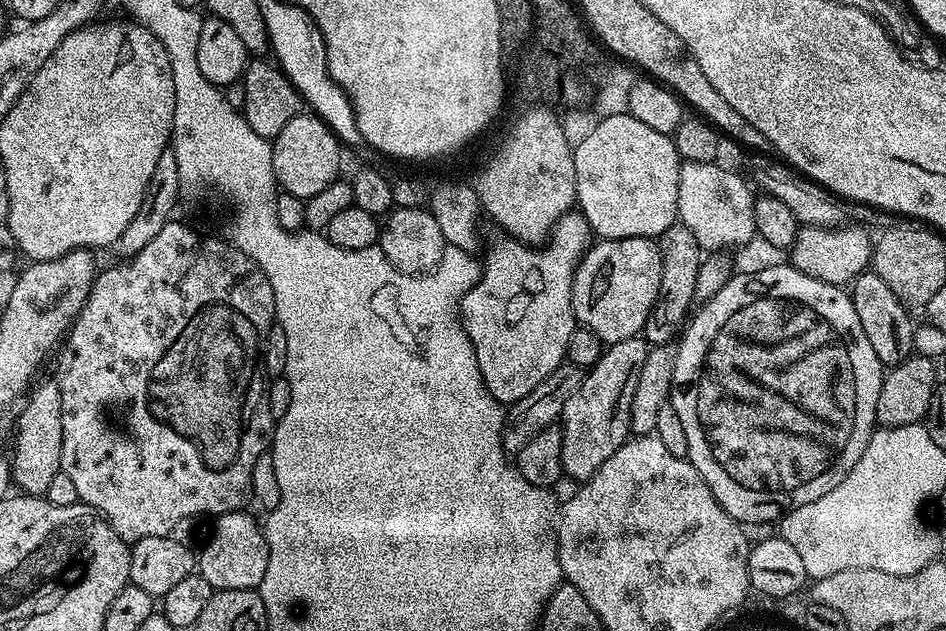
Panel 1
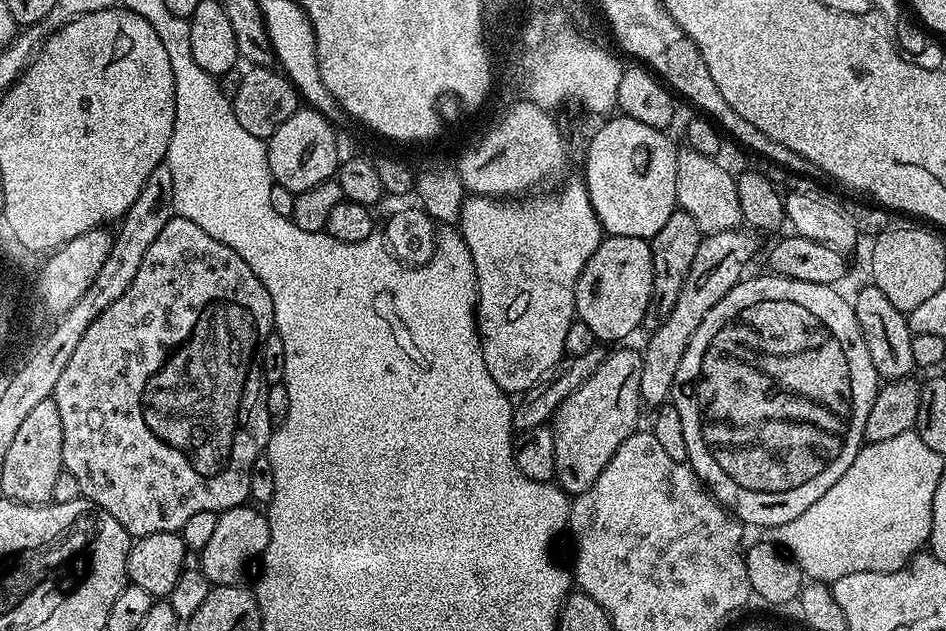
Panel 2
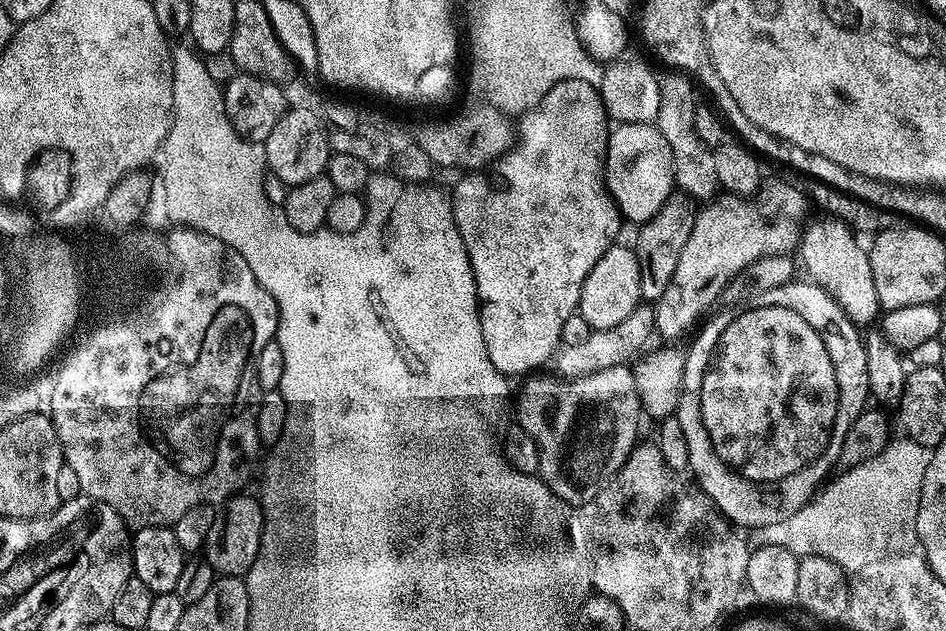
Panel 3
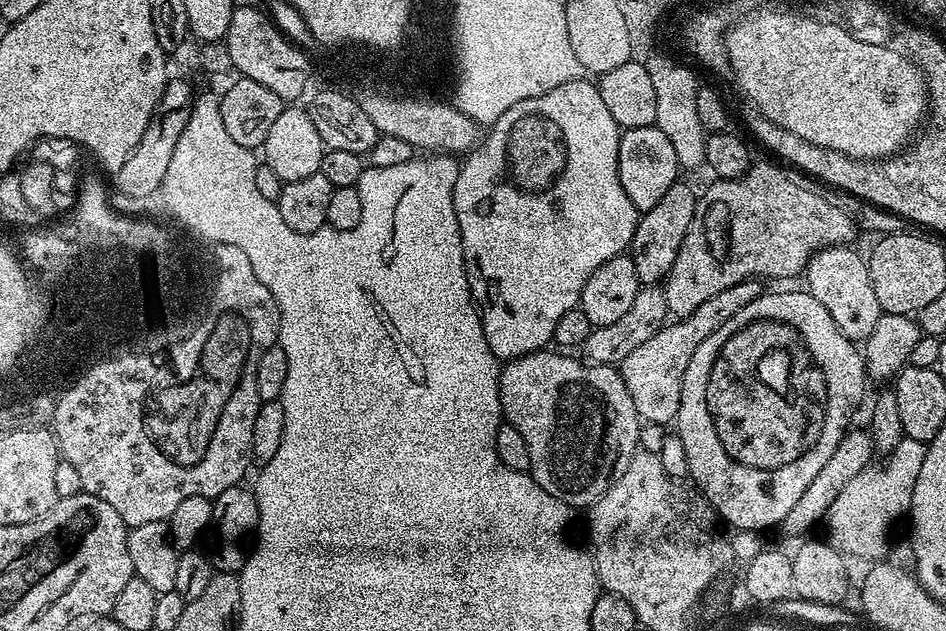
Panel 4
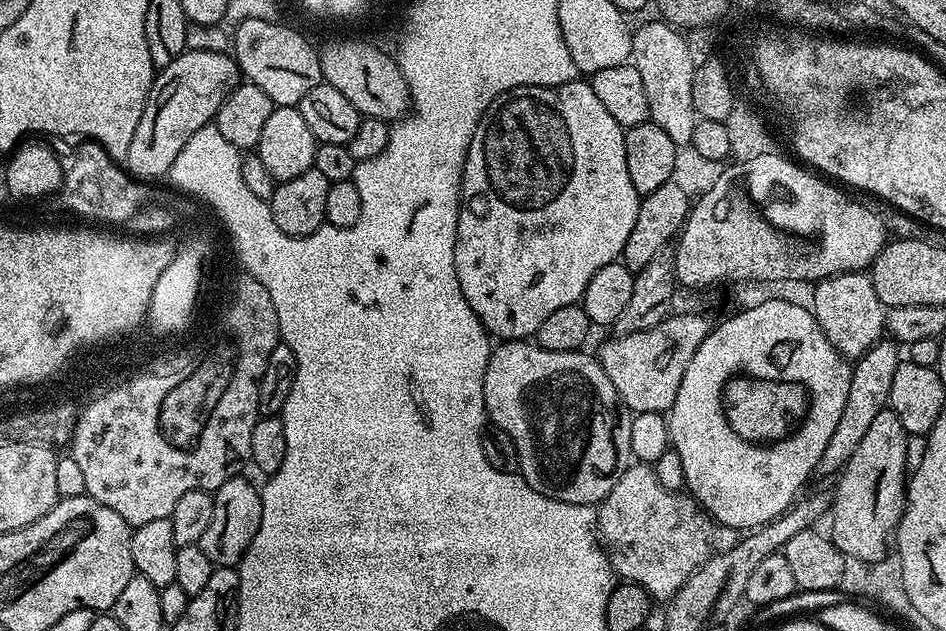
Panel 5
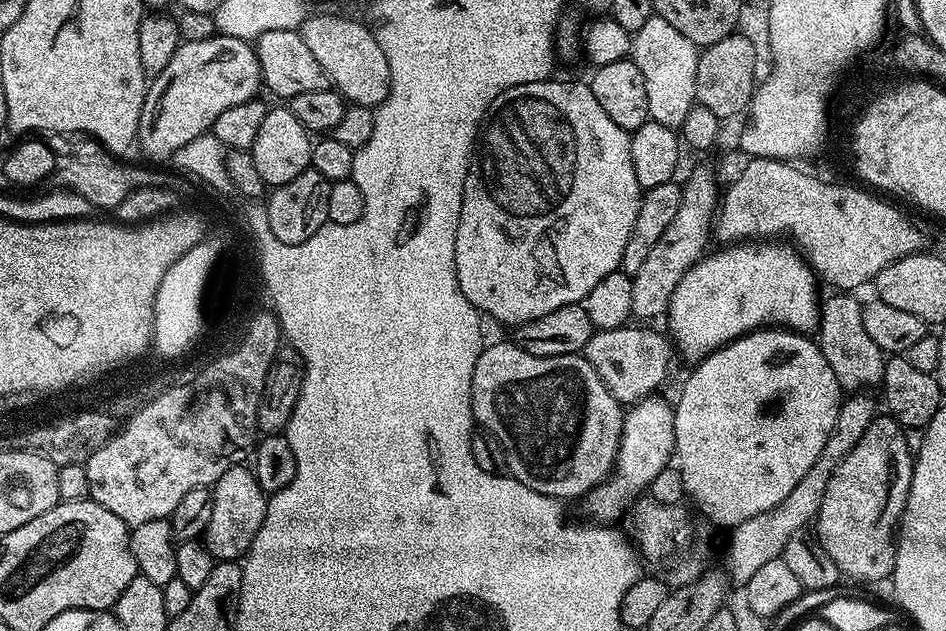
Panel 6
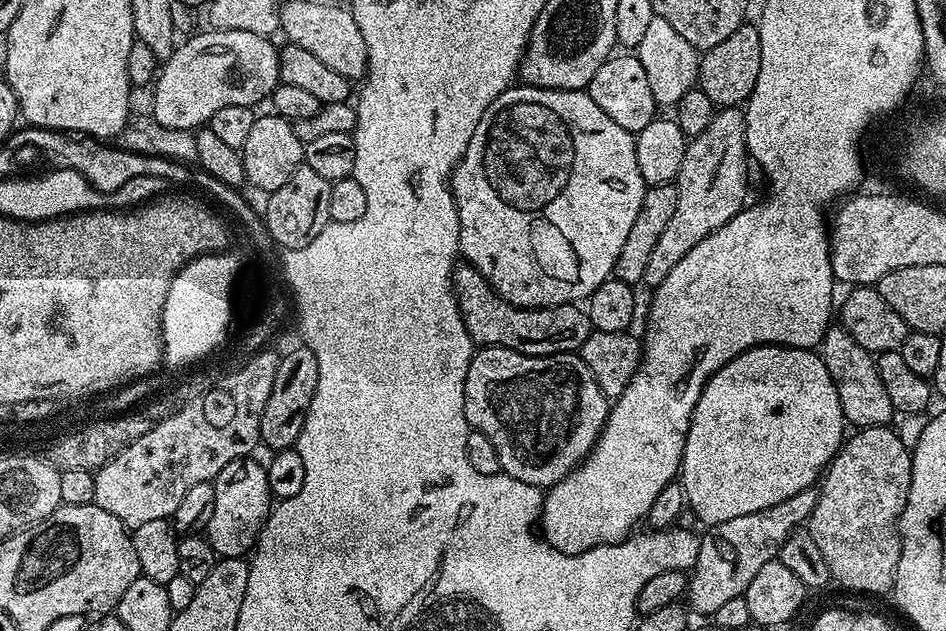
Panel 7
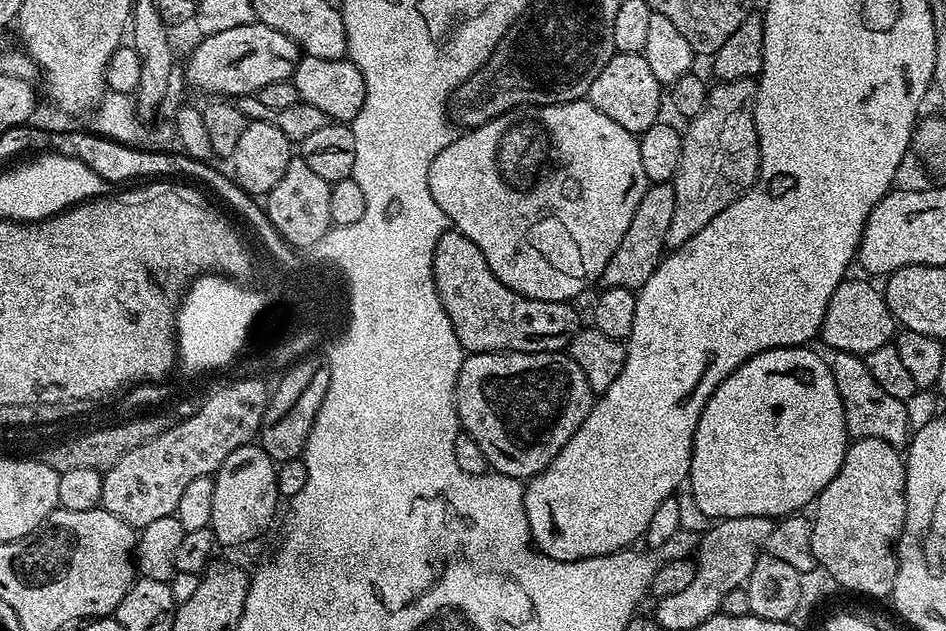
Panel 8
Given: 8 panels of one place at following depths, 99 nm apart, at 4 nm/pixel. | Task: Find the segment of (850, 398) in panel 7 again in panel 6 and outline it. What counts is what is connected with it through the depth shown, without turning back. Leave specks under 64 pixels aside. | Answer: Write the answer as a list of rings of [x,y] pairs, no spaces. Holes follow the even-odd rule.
[[[832,294],[829,300],[823,301],[820,310],[820,326],[818,329],[818,343],[830,370],[838,378],[841,389],[845,393],[853,394],[861,390],[872,390],[884,378],[884,362],[886,354],[866,334],[866,326],[862,322],[864,313],[861,301],[856,301],[852,294]]]

